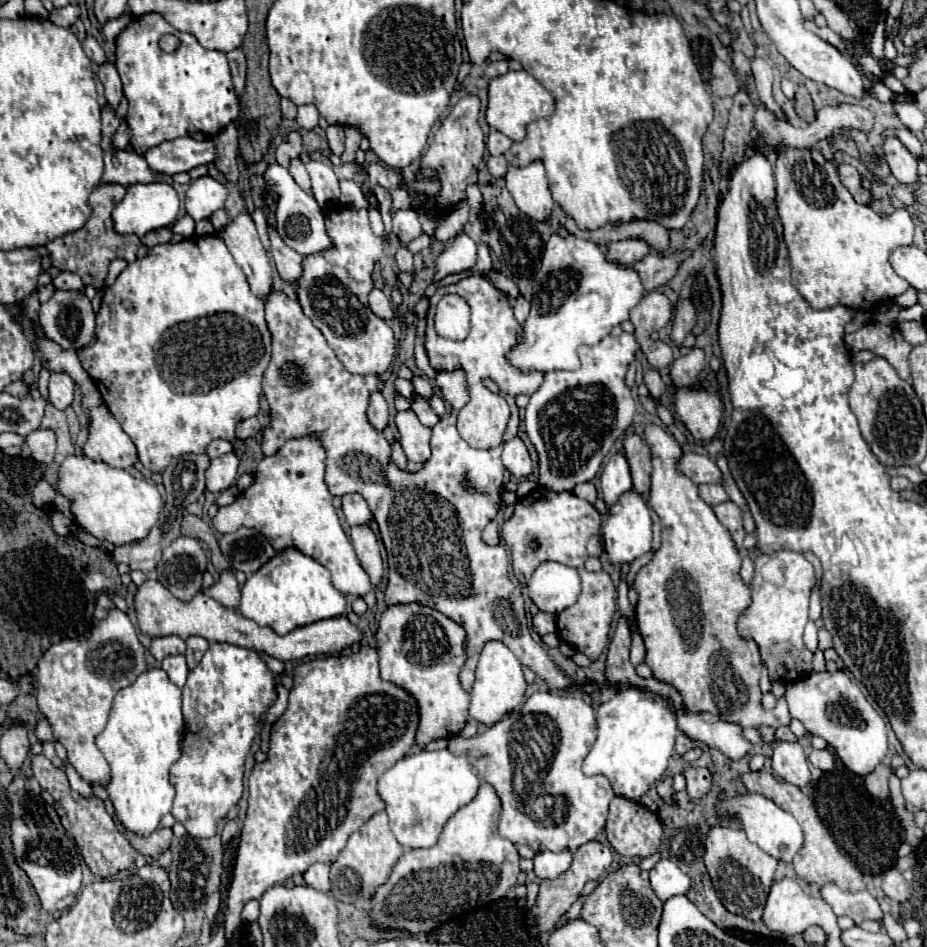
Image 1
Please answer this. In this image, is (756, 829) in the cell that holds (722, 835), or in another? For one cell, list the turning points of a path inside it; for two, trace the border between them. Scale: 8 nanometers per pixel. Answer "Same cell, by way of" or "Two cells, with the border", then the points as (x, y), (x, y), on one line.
Two cells, with the border (742, 827), (746, 831), (750, 842), (758, 845), (766, 854), (778, 860)

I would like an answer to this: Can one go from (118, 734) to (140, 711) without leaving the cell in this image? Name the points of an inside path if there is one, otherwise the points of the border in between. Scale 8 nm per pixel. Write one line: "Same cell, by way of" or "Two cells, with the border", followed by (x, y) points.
Same cell, by way of (115, 729)

